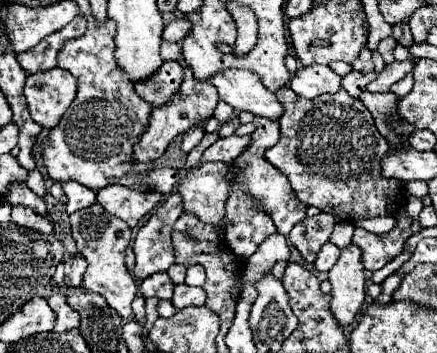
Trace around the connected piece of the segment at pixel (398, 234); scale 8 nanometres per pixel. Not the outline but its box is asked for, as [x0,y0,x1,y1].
[353,206,411,272]

